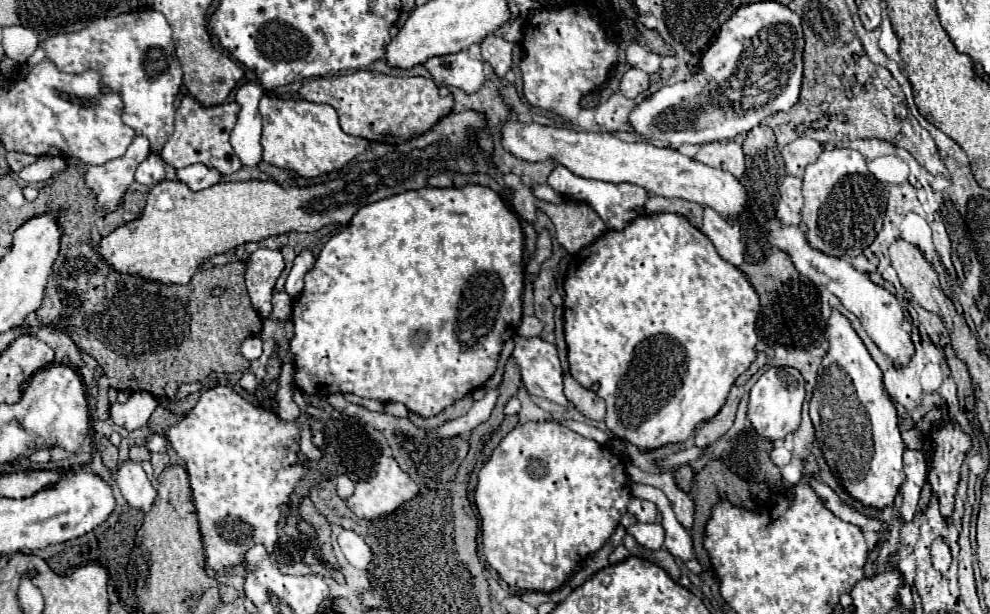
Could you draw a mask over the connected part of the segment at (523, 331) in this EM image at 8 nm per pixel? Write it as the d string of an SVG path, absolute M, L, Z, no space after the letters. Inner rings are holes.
M523 316L521 326L519 326L519 334L521 336L539 336L543 330L543 324L541 320L537 320L535 316Z

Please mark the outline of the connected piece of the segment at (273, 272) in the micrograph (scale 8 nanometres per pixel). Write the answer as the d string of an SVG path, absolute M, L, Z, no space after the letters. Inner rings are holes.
M259 248L257 252L251 254L251 258L245 264L247 264L245 284L249 290L251 302L255 310L261 314L261 318L267 318L273 312L271 296L275 290L275 282L285 268L283 254L279 250Z

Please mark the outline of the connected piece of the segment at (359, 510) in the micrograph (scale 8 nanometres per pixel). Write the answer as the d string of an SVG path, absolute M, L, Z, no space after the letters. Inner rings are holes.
M381 456L375 478L355 486L355 494L349 498L349 510L357 518L375 520L411 500L419 488L421 486L413 482L391 456Z

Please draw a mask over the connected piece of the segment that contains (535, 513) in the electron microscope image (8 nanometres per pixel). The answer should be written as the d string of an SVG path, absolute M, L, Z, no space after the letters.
M525 422L515 426L493 450L491 458L485 462L485 466L479 470L479 480L477 480L477 490L475 490L475 506L479 512L481 520L481 530L483 530L483 556L491 568L499 572L499 576L509 584L517 586L521 590L539 590L539 592L553 592L559 586L563 586L575 568L591 554L597 552L613 534L617 528L621 516L627 512L627 504L631 500L631 490L627 484L626 465L623 459L614 455L607 445L597 444L595 440L583 438L581 434L555 424L555 422Z

